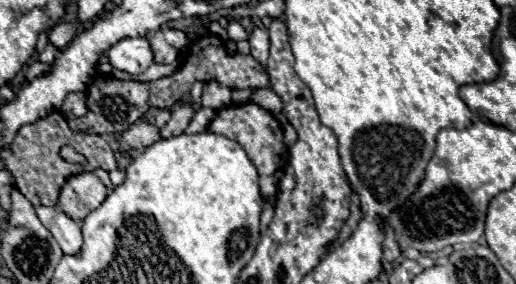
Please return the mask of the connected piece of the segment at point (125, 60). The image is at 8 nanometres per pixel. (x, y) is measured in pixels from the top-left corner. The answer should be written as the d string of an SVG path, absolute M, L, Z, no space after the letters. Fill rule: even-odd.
M128 37L118 41L108 51L108 59L116 69L128 73L144 73L154 63L150 43L144 37Z

